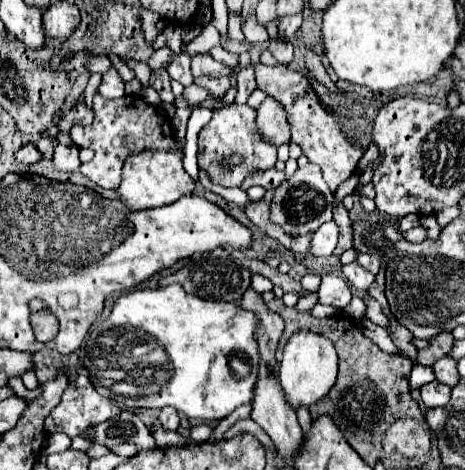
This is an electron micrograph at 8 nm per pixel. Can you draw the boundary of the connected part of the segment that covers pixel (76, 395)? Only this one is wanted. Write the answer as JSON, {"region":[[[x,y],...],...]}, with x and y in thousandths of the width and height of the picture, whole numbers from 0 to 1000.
{"region":[[[172,796],[142,821],[129,860],[95,894],[95,915],[103,923],[138,919],[159,932],[172,928],[185,906],[228,898],[258,877],[262,868],[254,860],[245,860],[237,847],[215,843],[202,821],[194,821],[185,796]]]}

